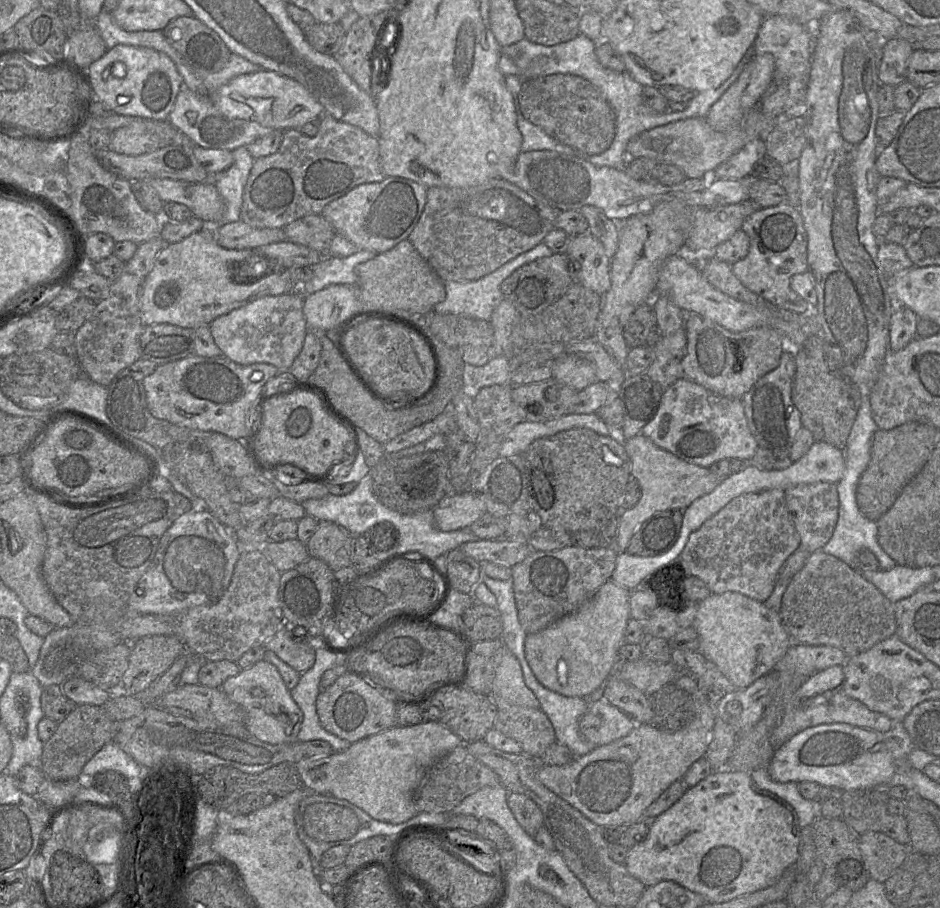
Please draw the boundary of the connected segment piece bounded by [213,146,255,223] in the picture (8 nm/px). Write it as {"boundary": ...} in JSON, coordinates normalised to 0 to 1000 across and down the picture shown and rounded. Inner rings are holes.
{"boundary":[[[262,161],[247,165],[247,171],[247,182],[239,188],[227,192],[229,205],[239,226],[235,246],[255,241],[260,206],[271,176]]]}

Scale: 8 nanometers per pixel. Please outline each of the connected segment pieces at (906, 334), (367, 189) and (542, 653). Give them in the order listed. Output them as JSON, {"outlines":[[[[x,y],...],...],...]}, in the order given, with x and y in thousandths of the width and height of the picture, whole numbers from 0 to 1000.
{"outlines":[[[[955,336],[947,351],[947,387],[956,387],[976,371],[977,348],[964,337]]],[[[410,195],[404,200],[384,203],[348,225],[341,237],[381,275],[406,279],[434,264],[454,221],[454,207],[428,195]]],[[[648,639],[611,674],[574,696],[560,699],[560,726],[579,757],[600,767],[622,769],[646,750],[671,681],[671,652]]]]}

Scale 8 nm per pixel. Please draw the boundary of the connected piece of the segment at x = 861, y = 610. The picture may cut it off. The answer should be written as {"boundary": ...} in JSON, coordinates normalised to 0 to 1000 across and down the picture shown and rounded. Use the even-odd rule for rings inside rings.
{"boundary":[[[874,607],[863,609],[855,624],[840,639],[833,656],[830,670],[830,680],[835,694],[844,708],[856,710],[881,710],[896,716],[901,724],[910,722],[928,714],[931,709],[952,699],[953,683],[950,664],[947,663],[928,642],[923,641],[912,627],[906,627],[897,618]]]}

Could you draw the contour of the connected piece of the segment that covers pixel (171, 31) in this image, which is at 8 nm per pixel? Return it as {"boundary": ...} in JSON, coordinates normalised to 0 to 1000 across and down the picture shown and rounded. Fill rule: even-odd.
{"boundary":[[[205,17],[181,23],[173,36],[198,72],[215,88],[233,79],[247,59],[233,39]]]}

